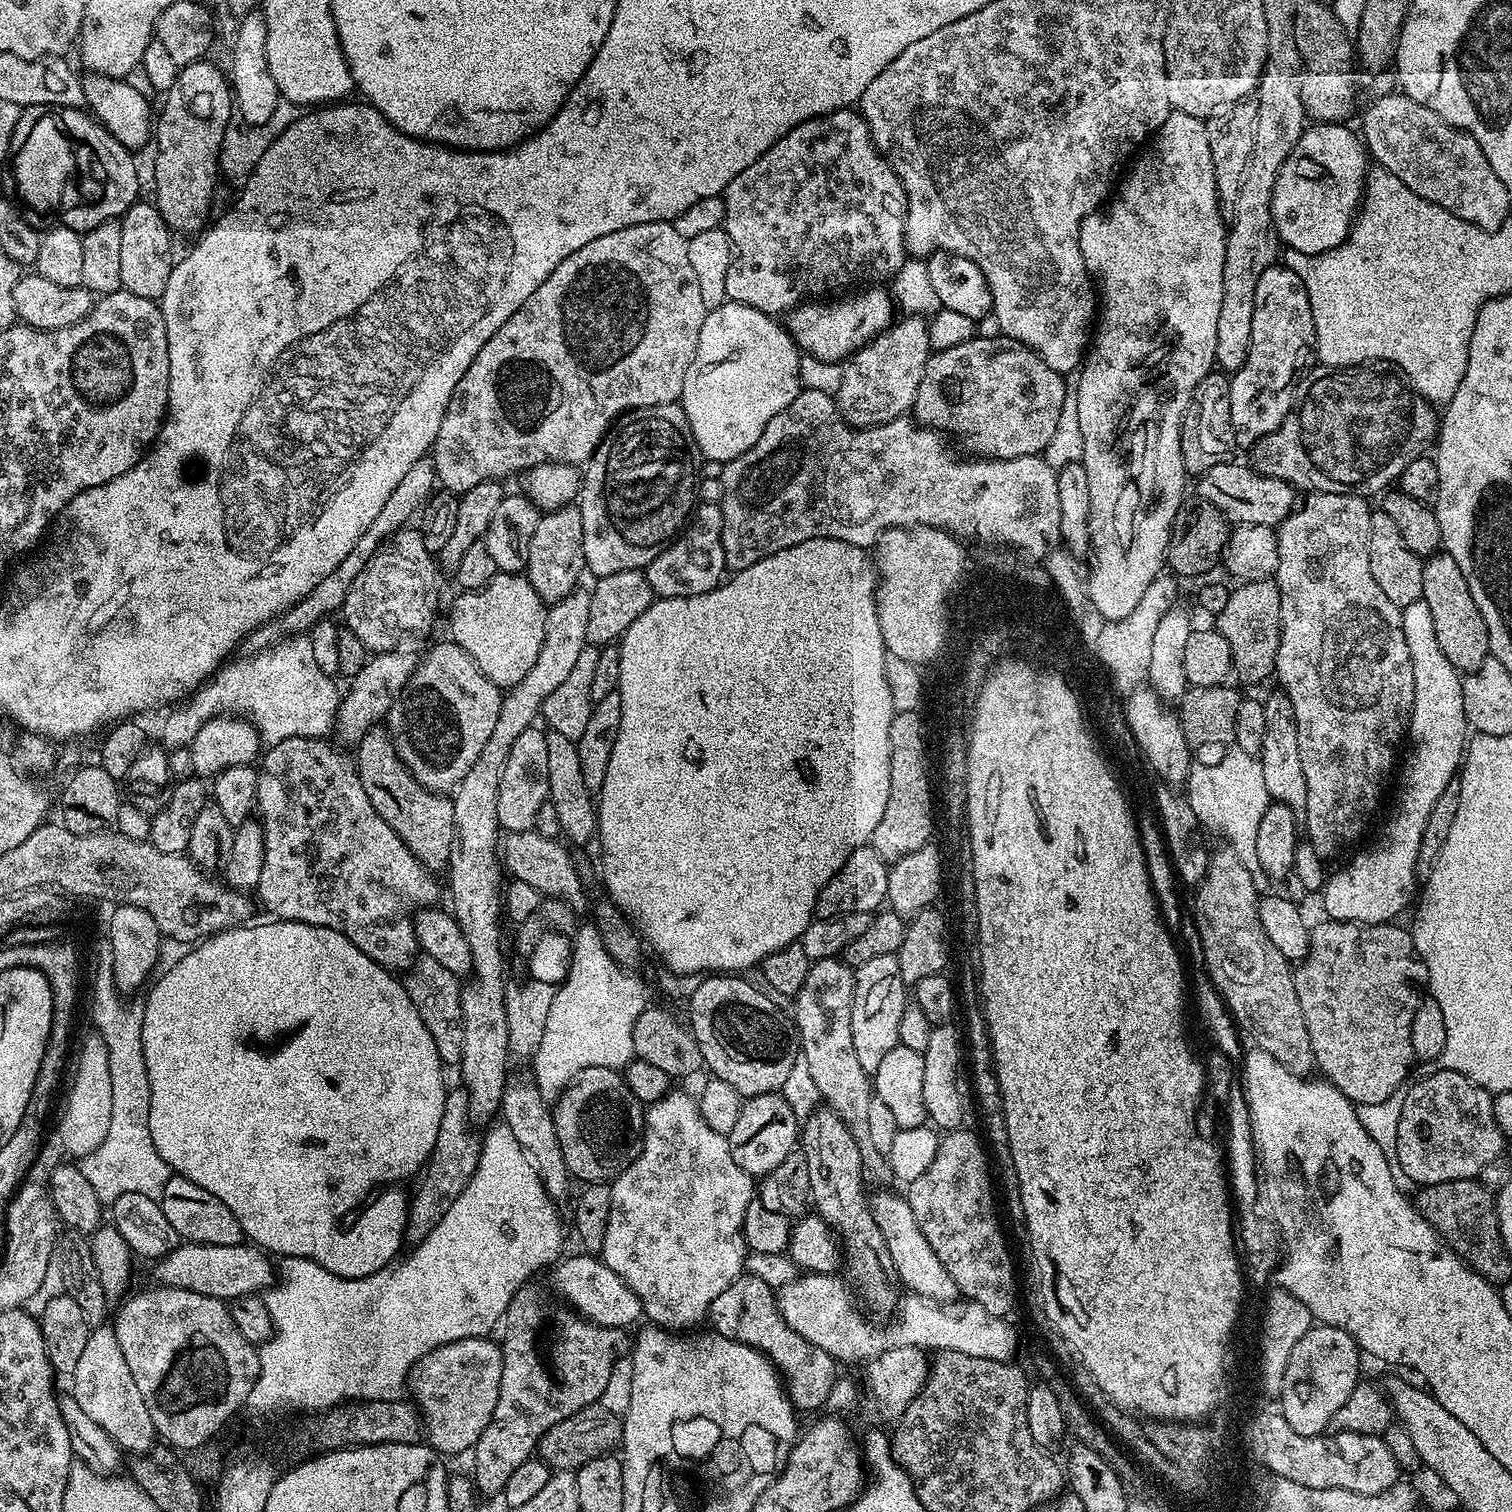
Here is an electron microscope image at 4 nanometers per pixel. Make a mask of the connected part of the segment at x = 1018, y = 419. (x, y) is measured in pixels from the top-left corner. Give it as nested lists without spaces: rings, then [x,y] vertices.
[[[1003,334],[980,336],[962,342],[958,346],[933,351],[922,370],[922,382],[918,382],[918,394],[910,412],[917,424],[935,428],[941,434],[953,432],[976,458],[989,460],[1013,460],[1023,456],[1038,456],[1047,449],[1058,418],[1066,407],[1070,392],[1064,389],[1065,377],[1050,370],[1046,362],[1025,344]]]

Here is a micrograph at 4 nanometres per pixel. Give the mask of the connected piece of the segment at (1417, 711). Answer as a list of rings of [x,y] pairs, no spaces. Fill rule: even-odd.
[[[1424,599],[1410,602],[1410,606],[1401,608],[1402,638],[1406,638],[1406,646],[1410,650],[1410,662],[1414,666],[1414,706],[1410,721],[1410,740],[1412,736],[1412,753],[1400,772],[1400,785],[1396,788],[1396,805],[1388,816],[1388,825],[1380,832],[1380,837],[1369,848],[1364,848],[1345,868],[1325,879],[1322,889],[1324,908],[1334,920],[1354,920],[1357,924],[1386,924],[1397,919],[1396,915],[1412,900],[1412,891],[1416,888],[1416,859],[1422,846],[1422,830],[1426,830],[1426,821],[1430,818],[1430,810],[1434,810],[1434,802],[1442,798],[1442,790],[1450,781],[1457,779],[1458,769],[1466,755],[1466,741],[1470,736],[1466,710],[1462,710],[1461,673],[1442,654],[1442,646],[1438,646],[1438,638],[1434,634],[1434,617],[1430,614],[1430,606]]]

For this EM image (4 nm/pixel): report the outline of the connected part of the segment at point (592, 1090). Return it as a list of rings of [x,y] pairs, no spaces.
[[[615,1068],[582,1070],[556,1097],[551,1109],[562,1158],[580,1182],[611,1182],[636,1161],[644,1145],[645,1105],[628,1088]]]

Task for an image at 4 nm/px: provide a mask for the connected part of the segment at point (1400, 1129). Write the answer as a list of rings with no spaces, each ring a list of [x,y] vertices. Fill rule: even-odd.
[[[1445,1068],[1435,1071],[1403,1093],[1405,1096],[1400,1104],[1400,1117],[1396,1120],[1394,1160],[1398,1168],[1400,1163],[1401,1170],[1416,1183],[1416,1186],[1455,1180],[1475,1180],[1482,1169],[1501,1159],[1503,1152],[1500,1151],[1506,1143],[1506,1137],[1501,1132],[1498,1122],[1494,1122],[1493,1093],[1470,1082],[1470,1078],[1457,1072],[1451,1072]]]

